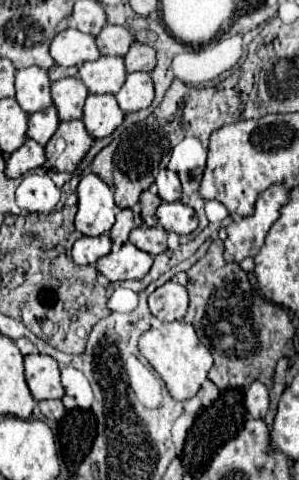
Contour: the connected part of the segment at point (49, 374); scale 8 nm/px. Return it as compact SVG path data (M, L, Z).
M47 354L25 356L25 378L35 400L63 398L65 394L65 388L59 378L59 366Z

